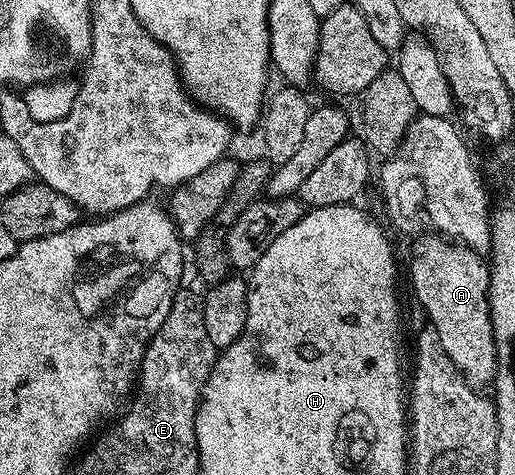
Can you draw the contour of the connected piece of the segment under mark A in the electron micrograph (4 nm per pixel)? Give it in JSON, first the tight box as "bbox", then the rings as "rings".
{"bbox":[411,235,497,390],"rings":[[[420,235],[416,239],[420,240],[416,242],[415,249],[411,252],[411,288],[415,291],[415,300],[423,307],[423,312],[427,315],[426,323],[435,329],[445,354],[449,354],[457,370],[467,379],[467,383],[476,390],[486,389],[486,384],[488,387],[494,381],[497,362],[491,325],[491,307],[487,297],[491,281],[488,261],[480,253],[474,252],[472,248],[456,246],[444,239],[442,235],[427,235]]]}

